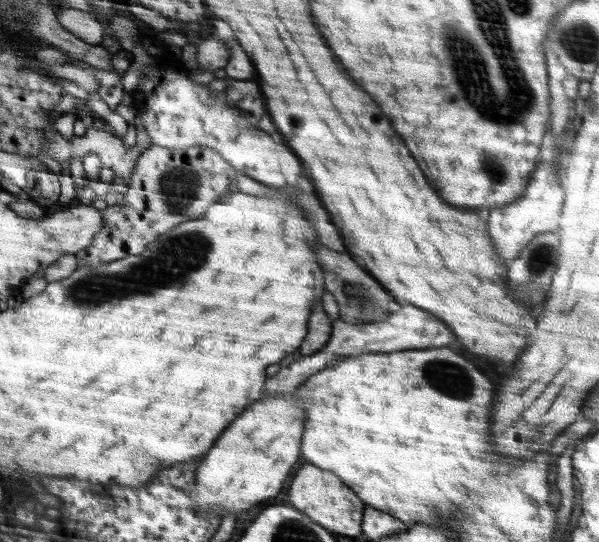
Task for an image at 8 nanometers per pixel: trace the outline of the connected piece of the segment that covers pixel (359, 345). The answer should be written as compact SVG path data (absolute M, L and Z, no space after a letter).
M406 304L402 306L398 312L392 314L392 318L388 316L384 322L376 322L376 324L366 324L366 326L354 326L354 324L342 324L340 320L334 322L332 326L332 336L330 336L330 342L326 344L324 350L312 354L310 358L304 356L296 362L292 362L288 368L282 368L278 372L278 378L272 376L268 380L268 392L264 392L264 396L268 394L274 394L274 392L290 392L294 390L298 384L302 384L304 380L308 379L308 376L317 374L324 371L332 364L343 360L342 354L346 357L354 357L364 354L374 354L374 352L390 352L390 348L394 352L398 350L408 350L408 348L416 349L430 349L440 348L440 346L446 346L448 342L454 340L454 334L436 318L428 318L428 312L412 306L412 304Z

